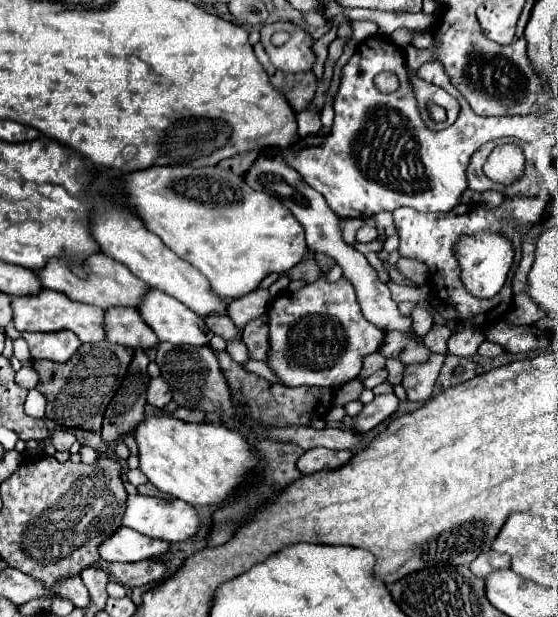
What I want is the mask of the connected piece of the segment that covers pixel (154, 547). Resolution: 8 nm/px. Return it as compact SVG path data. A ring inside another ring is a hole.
M123 526L101 544L99 554L105 562L137 562L137 560L159 558L167 550L169 550L169 542L147 538Z

